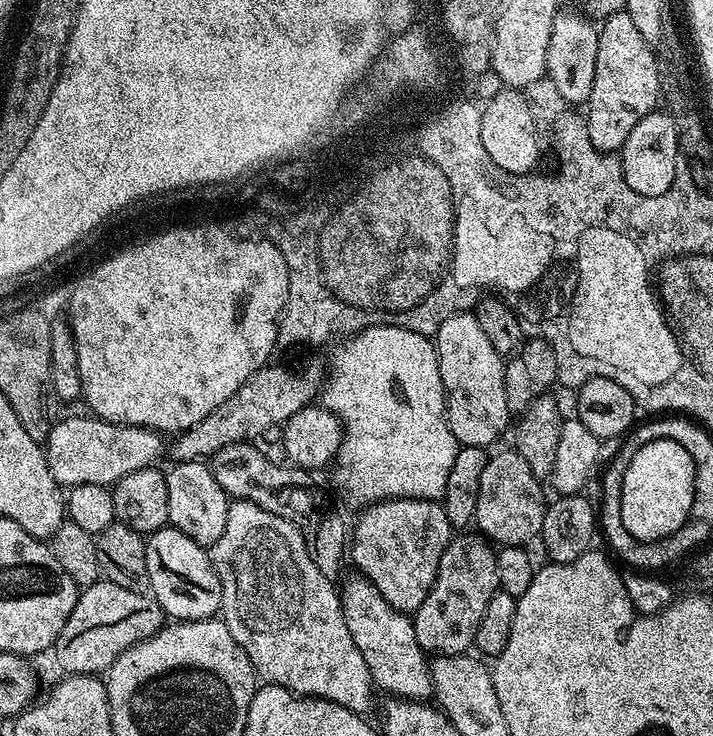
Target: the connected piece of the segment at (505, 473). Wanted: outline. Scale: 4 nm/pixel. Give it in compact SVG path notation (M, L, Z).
M514 448L502 450L489 455L488 462L482 470L479 486L478 505L475 510L475 527L489 541L497 545L520 547L530 544L541 535L543 516L546 512L546 499L540 486L539 477Z

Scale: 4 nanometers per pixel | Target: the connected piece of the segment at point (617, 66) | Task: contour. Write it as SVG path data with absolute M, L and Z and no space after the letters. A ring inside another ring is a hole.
M616 12L599 25L598 62L594 66L594 86L586 101L586 119L590 142L600 152L619 153L630 130L638 126L646 114L657 111L660 100L658 62L652 46L634 27L628 12ZM604 24L604 25L603 25Z

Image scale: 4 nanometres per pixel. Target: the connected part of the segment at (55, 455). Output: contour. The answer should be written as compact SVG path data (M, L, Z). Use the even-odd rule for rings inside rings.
M91 414L66 416L57 419L43 445L52 477L65 489L83 484L111 486L117 480L126 478L126 474L134 474L134 470L153 467L163 452L165 455L165 437L153 428L139 428L133 424L112 424Z

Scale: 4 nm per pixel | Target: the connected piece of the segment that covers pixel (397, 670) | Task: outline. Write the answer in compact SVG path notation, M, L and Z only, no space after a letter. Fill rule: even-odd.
M352 574L348 581L343 581L340 593L340 609L346 618L346 630L350 630L350 638L354 638L354 646L358 646L358 654L366 662L372 675L372 683L392 698L402 700L427 701L433 695L432 669L429 657L418 642L418 634L412 625L412 616L400 612L365 576Z

